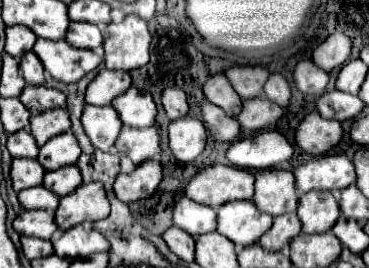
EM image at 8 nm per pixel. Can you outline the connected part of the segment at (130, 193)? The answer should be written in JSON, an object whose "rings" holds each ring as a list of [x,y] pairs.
{"rings":[[[157,160],[139,164],[131,174],[119,174],[113,190],[121,202],[137,202],[153,196],[163,182],[163,168]]]}

